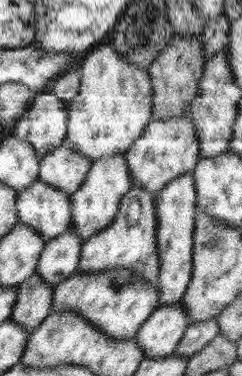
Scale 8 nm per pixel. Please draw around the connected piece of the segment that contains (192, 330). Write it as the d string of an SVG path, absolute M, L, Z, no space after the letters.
M215 316L206 321L194 321L186 328L182 339L177 343L173 355L192 357L206 347L220 332Z

